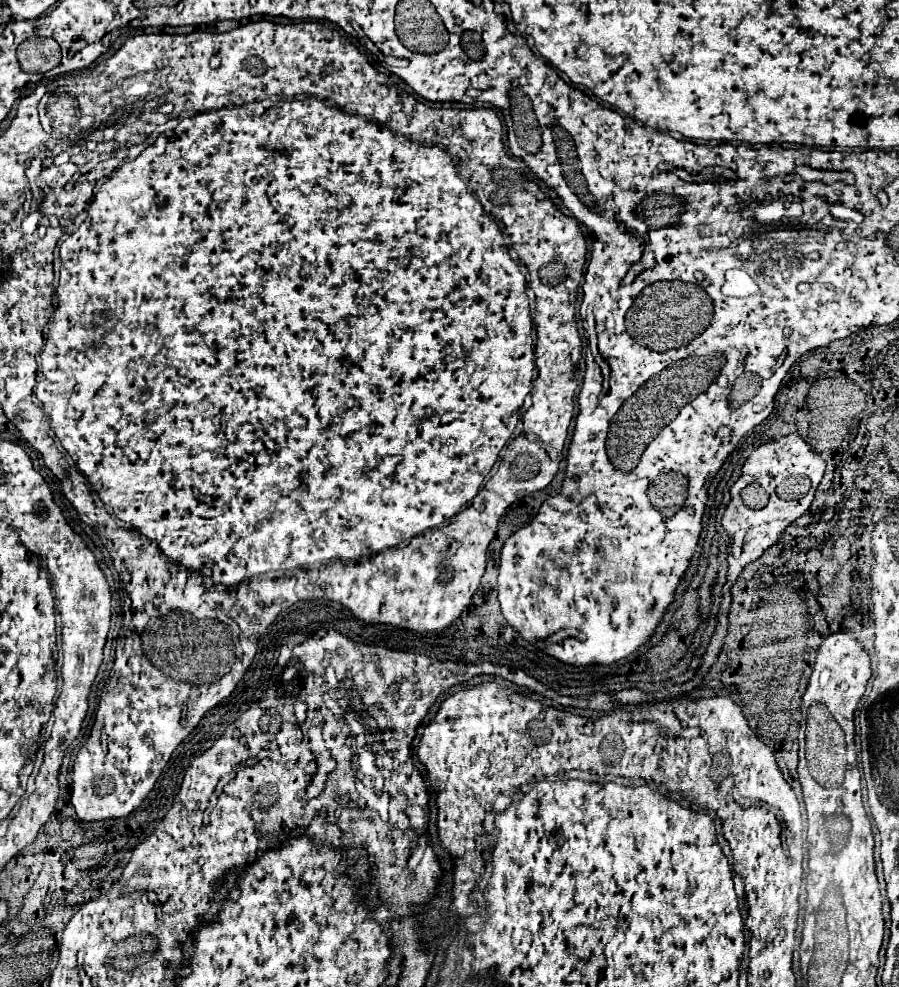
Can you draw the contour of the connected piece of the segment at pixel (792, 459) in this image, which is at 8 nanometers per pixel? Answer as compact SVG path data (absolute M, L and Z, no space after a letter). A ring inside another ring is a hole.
M796 433L786 435L778 441L770 441L762 447L758 447L748 461L744 463L742 469L742 477L734 483L732 487L732 501L726 507L724 519L722 519L722 527L726 531L748 531L744 537L744 549L742 549L742 557L740 559L729 559L728 581L724 585L724 599L720 605L720 623L724 625L724 635L728 633L728 609L732 603L732 595L730 595L730 587L734 585L734 581L738 579L738 575L742 573L742 569L750 563L754 563L758 557L764 555L764 551L772 545L776 545L780 541L780 535L786 531L788 525L792 525L792 521L796 521L802 513L808 511L814 493L822 481L826 469L826 461L814 453L810 449L810 445ZM794 479L810 479L810 489L808 493L796 497L796 499L780 499L776 489L780 485L784 487L800 487ZM756 499L768 499L768 503L764 505L764 501L756 501Z

